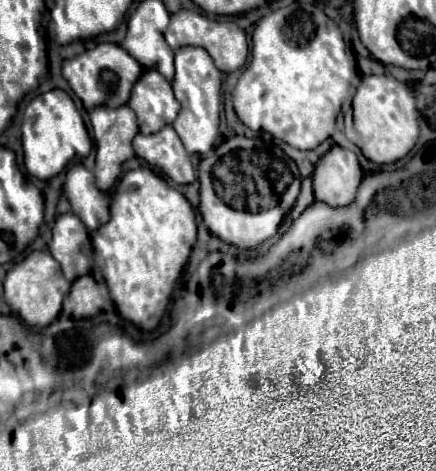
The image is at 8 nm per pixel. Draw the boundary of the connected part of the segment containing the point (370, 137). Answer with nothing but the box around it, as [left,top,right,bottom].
[353,76,419,164]

